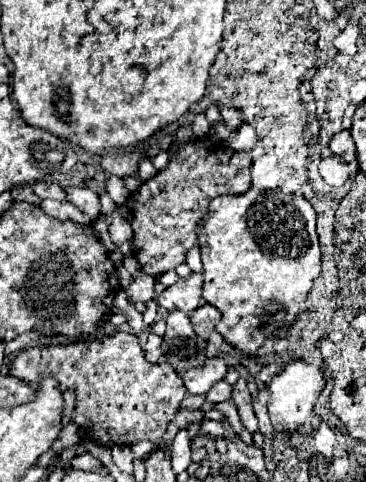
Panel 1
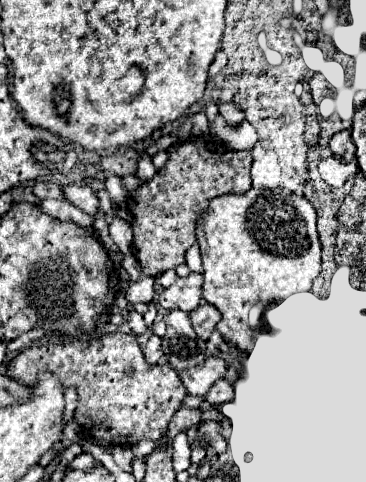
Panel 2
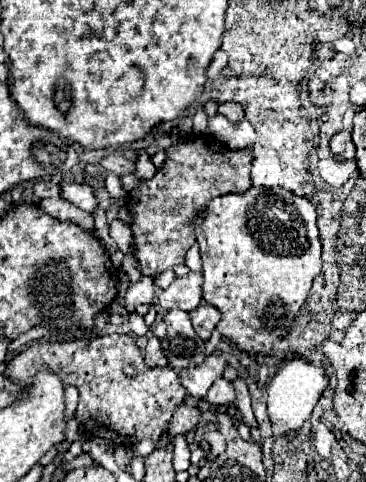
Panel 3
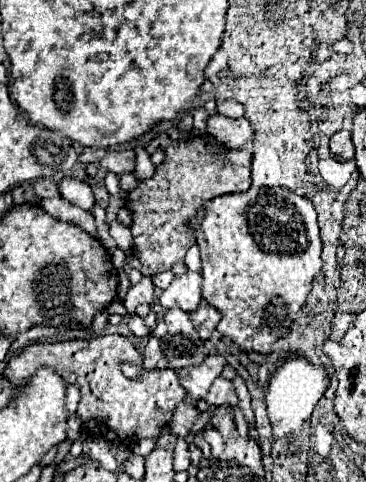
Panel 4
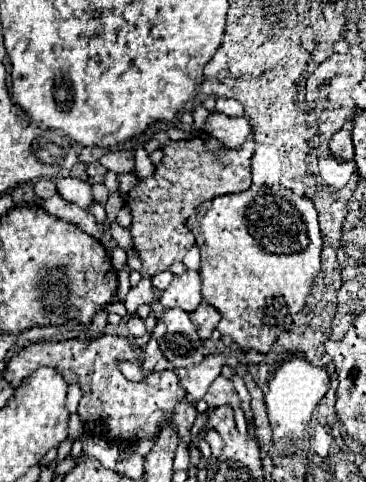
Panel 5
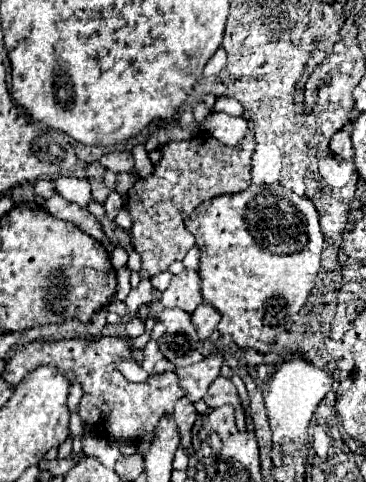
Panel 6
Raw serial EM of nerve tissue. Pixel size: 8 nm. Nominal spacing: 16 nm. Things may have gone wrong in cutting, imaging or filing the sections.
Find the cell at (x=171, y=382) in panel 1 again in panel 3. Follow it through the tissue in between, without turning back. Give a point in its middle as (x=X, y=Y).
(x=114, y=408)

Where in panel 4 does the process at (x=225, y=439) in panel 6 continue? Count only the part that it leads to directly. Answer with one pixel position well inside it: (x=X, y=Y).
(x=237, y=477)

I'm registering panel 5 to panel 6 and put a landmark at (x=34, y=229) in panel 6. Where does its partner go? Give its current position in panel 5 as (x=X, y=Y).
(x=34, y=229)

